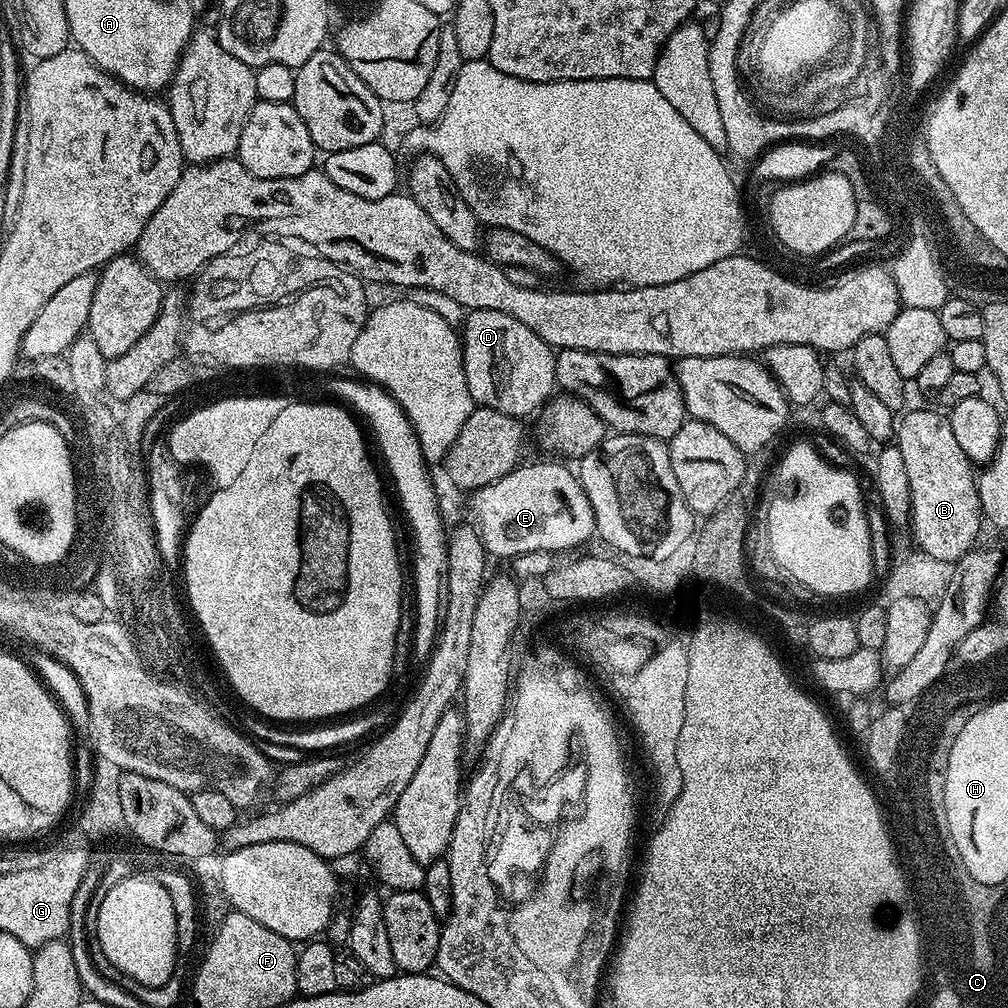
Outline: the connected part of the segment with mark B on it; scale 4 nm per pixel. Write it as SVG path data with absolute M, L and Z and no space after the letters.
M928 408L907 412L899 417L894 444L902 450L906 475L910 478L912 536L927 559L941 562L961 560L973 551L975 544L972 543L982 525L977 473L972 461L962 454L962 446L958 446L954 438L951 419L945 413L943 416Z

